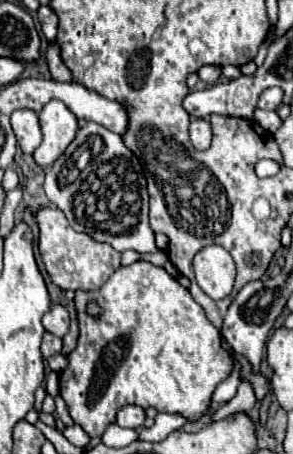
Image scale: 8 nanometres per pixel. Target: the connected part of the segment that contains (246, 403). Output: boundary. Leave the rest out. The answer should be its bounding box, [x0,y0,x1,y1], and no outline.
[212,381,256,421]

